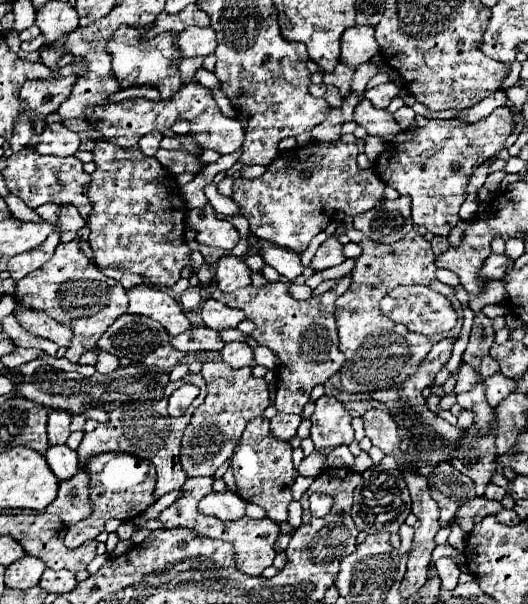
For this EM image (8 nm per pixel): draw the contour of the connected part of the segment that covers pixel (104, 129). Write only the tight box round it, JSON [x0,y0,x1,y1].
[84,78,244,154]

